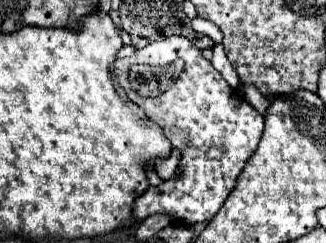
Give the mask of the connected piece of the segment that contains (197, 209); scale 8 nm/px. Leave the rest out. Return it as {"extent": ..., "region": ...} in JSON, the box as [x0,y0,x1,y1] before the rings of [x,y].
{"extent":[128,36,264,226],"region":[[[174,36],[166,42],[186,42],[186,64],[184,64],[184,70],[180,74],[180,78],[172,84],[172,88],[168,88],[162,96],[156,96],[156,98],[142,98],[138,96],[136,92],[134,94],[128,94],[128,98],[132,102],[136,102],[138,106],[144,108],[146,116],[152,120],[152,118],[174,118],[176,122],[170,122],[168,126],[162,126],[166,138],[172,142],[172,148],[180,150],[182,152],[182,158],[180,158],[180,168],[184,170],[180,178],[172,178],[172,180],[166,180],[162,186],[158,188],[148,188],[134,204],[134,218],[136,222],[144,220],[146,216],[150,214],[156,214],[156,212],[168,212],[176,218],[176,222],[180,224],[188,224],[188,226],[196,226],[196,224],[202,224],[202,222],[208,222],[216,216],[216,212],[222,208],[224,200],[228,198],[228,194],[234,190],[236,182],[238,182],[238,176],[242,174],[248,158],[256,152],[256,146],[262,138],[262,132],[264,132],[264,118],[258,114],[258,110],[254,110],[242,96],[238,98],[236,90],[232,90],[226,80],[222,78],[222,74],[210,64],[210,60],[206,60],[202,56],[202,52],[192,44],[188,42],[186,38],[182,36]]]}

